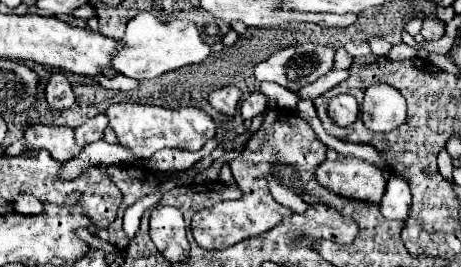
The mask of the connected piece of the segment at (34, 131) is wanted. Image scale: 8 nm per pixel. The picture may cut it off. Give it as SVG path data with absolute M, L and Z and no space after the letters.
M29 126L25 132L27 150L49 150L59 162L73 160L83 148L75 142L75 132L69 126Z

